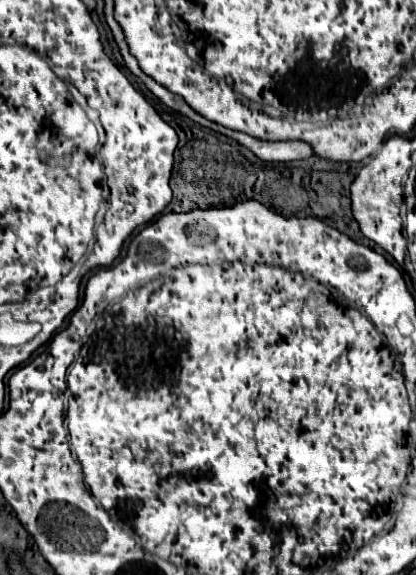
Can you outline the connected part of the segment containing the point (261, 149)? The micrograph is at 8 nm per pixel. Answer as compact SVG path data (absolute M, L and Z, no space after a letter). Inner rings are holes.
M225 127L215 129L215 131L239 141L263 161L295 161L295 159L307 159L313 155L313 149L311 145L307 145L307 141L263 141L247 133L231 131Z

